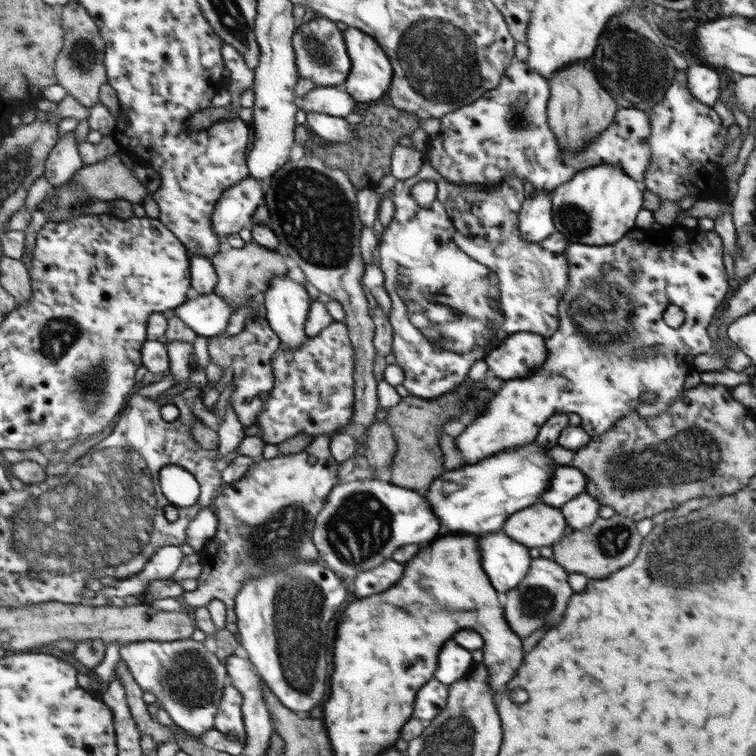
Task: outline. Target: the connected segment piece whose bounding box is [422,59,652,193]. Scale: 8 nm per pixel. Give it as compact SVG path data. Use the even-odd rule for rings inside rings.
M514 60L506 69L499 87L479 96L474 103L459 108L458 111L440 117L440 131L427 136L428 147L423 151L422 160L432 165L452 184L484 184L496 187L506 183L508 178L520 178L522 182L530 182L535 190L552 193L555 188L568 182L577 172L602 163L622 165L634 180L644 182L647 178L648 166L651 166L650 137L652 134L651 118L648 112L637 108L621 107L615 115L611 126L603 130L596 139L583 148L583 151L564 152L559 138L552 132L548 124L547 111L550 103L550 82L532 69L524 61Z

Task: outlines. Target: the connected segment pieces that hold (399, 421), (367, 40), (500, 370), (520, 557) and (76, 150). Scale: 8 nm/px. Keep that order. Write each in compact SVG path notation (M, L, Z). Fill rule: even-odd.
M466 378L453 391L436 399L423 399L414 395L402 397L398 405L388 410L385 418L386 423L392 425L397 442L397 451L386 478L391 484L416 491L434 483L444 471L443 451L439 444L440 435L444 434L444 425L452 424L451 420L466 413L482 416L496 393L486 387L484 379L474 382Z
M356 28L344 31L352 69L344 89L356 102L372 103L387 94L393 69L386 53L374 38Z
M532 332L508 335L496 350L484 358L488 368L503 381L524 378L532 371L545 366L549 358L546 340Z
M490 534L480 538L484 544L484 568L488 568L488 576L492 576L492 584L500 588L501 594L516 588L530 566L528 548L514 542L506 534Z
M75 131L66 133L61 142L54 148L46 168L46 178L54 186L67 184L78 174L78 170L86 167L81 154L80 138Z

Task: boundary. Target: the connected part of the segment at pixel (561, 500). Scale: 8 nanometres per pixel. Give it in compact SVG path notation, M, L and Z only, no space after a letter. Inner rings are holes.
M556 466L556 480L552 480L552 488L548 488L548 496L544 496L544 504L552 504L560 508L586 492L586 476L578 468L572 466Z

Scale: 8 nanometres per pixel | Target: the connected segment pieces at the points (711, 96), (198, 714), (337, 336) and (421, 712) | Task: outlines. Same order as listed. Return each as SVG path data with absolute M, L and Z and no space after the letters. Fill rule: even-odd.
M703 65L690 66L686 72L691 92L708 106L716 104L722 91L720 74Z
M192 638L168 641L147 640L124 644L120 649L121 658L130 664L130 668L146 692L152 692L158 696L160 704L164 708L168 708L170 718L180 724L180 722L188 722L188 724L198 724L198 726L180 726L187 734L193 737L200 737L215 725L216 710L218 712L218 704L222 698L224 687L229 684L229 676L227 668L210 652L202 641L196 641Z
M335 320L298 350L281 347L280 356L276 356L276 388L272 388L268 408L260 416L260 438L277 445L302 433L317 437L341 432L355 414L357 362L350 329L343 321Z
M432 680L432 684L424 684L416 694L416 706L414 716L424 721L427 725L444 707L448 700L449 685L442 684L438 680Z

